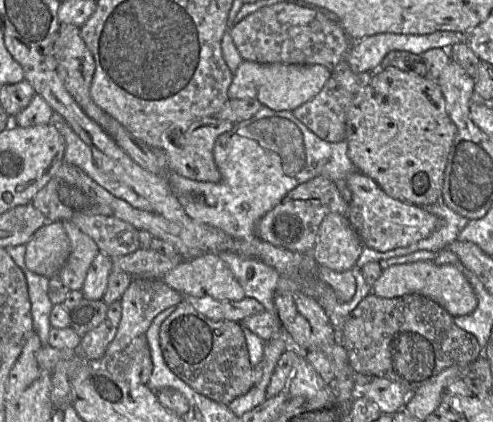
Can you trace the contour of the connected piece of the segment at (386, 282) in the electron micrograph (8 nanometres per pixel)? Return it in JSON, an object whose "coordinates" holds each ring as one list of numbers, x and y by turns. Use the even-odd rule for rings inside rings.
{"coordinates":[[417,261,390,266,382,271,372,287,372,292,382,298,420,294,438,303,452,317,469,314,477,307,477,297,472,286,462,271,450,264]]}

